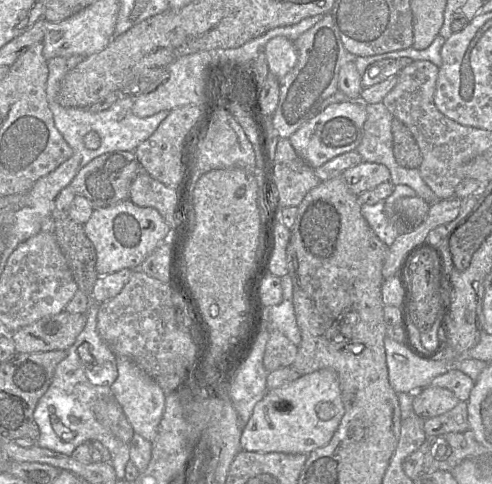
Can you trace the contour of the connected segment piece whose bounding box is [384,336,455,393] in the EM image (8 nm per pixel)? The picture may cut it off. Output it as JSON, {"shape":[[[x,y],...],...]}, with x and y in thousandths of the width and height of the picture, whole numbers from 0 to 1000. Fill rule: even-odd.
{"shape":[[[791,694],[780,700],[785,750],[789,760],[791,789],[805,812],[841,812],[874,795],[874,789],[915,762],[925,762],[917,748],[862,744]]]}

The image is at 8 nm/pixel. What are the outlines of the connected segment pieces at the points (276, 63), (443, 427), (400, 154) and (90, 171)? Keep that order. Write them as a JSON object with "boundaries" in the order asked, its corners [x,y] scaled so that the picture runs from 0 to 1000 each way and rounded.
{"boundaries":[[[[575,74],[549,81],[537,101],[545,143],[561,161],[573,163],[604,128],[604,107],[598,87]]],[[[949,829],[933,831],[923,843],[898,857],[862,868],[860,882],[868,903],[949,890],[955,886]]],[[[809,246],[797,248],[799,314],[805,333],[821,347],[846,349],[858,337],[852,302],[831,267]]],[[[232,312],[207,318],[187,329],[154,360],[142,378],[152,403],[173,407],[187,424],[189,434],[232,424],[244,415],[262,411],[264,384],[270,370],[285,355],[293,353],[268,312]]]]}

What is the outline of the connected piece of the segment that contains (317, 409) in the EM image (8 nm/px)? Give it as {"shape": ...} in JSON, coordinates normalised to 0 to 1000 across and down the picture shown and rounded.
{"shape":[[[652,762],[610,775],[573,800],[545,806],[518,837],[492,886],[488,921],[508,934],[628,938],[671,913],[697,857],[693,804],[681,767]]]}

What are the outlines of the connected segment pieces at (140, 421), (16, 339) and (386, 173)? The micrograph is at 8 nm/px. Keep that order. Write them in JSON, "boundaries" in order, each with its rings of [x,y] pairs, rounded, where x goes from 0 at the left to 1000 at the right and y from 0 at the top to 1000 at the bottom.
{"boundaries":[[[[236,738],[236,754],[240,775],[224,800],[226,814],[248,841],[272,893],[309,913],[319,901],[339,812],[307,777],[260,740]]],[[[132,643],[16,688],[35,729],[138,723],[175,671],[175,651]]],[[[738,333],[730,341],[701,351],[693,366],[709,393],[717,401],[730,403],[774,378],[793,374],[795,360],[791,349],[778,339]]]]}

